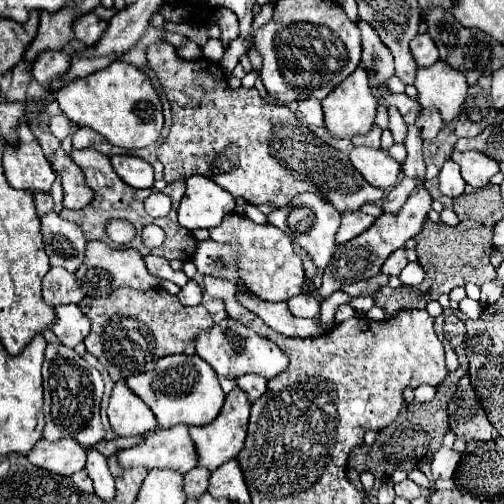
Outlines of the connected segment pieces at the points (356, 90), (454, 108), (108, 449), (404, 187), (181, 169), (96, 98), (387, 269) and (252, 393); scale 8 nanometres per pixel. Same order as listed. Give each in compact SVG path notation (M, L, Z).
M358 67L354 71L354 75L346 77L324 101L324 121L326 121L326 129L330 131L330 135L340 137L340 139L350 139L354 135L366 135L372 125L374 125L374 117L376 117L376 109L378 103L370 91L370 83L368 83L368 73Z
M438 61L430 67L418 69L416 89L420 93L422 107L436 107L442 113L444 123L450 123L458 117L462 103L466 101L466 77L462 71L450 67L444 61Z
M116 439L116 441L102 441L102 443L98 443L94 449L96 449L96 451L100 451L104 457L110 457L110 455L114 455L114 451L116 451L118 447L126 447L124 439Z
M404 177L386 197L384 201L384 211L386 213L394 213L394 211L400 211L402 203L408 199L408 195L412 193L412 189L418 187L418 179L416 177Z
M152 43L148 47L148 63L156 71L158 79L162 81L162 87L166 91L166 97L172 107L172 127L162 145L156 149L158 161L164 165L164 181L180 181L188 179L190 175L206 175L214 183L218 183L222 189L230 191L236 199L242 197L244 201L252 205L272 205L272 207L284 207L294 199L296 193L302 191L318 191L334 207L344 211L356 211L364 203L380 201L384 191L370 185L350 163L348 155L342 151L336 151L328 143L324 143L320 137L316 137L308 127L300 125L296 115L274 101L266 101L260 97L260 93L252 87L238 87L232 89L228 85L228 77L218 61L200 57L194 61L186 61L178 57L174 45L170 43Z
M114 61L102 71L86 79L76 79L56 93L56 101L66 117L78 127L90 127L102 133L112 145L140 149L154 145L162 131L162 101L156 95L150 79L134 65Z
M398 249L398 251L394 251L394 253L386 259L386 263L382 265L382 273L386 273L386 275L400 275L400 271L402 271L406 265L408 265L408 261L406 261L406 257L404 257L404 249Z
M248 373L248 375L242 375L236 381L238 381L238 387L242 387L248 393L248 399L250 401L256 401L266 391L266 379L262 375Z

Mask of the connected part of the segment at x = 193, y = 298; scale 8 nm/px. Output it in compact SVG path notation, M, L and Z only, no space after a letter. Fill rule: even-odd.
M190 279L190 281L180 289L178 299L180 299L182 305L188 305L188 307L200 305L200 301L202 301L202 289L200 289L200 285L198 285L194 279Z

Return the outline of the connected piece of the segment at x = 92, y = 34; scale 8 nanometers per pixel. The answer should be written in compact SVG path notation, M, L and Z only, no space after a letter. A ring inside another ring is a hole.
M84 13L78 19L74 19L72 31L74 31L74 37L80 39L84 45L94 45L100 39L100 35L104 33L106 25L108 23L104 19L100 19L98 15Z

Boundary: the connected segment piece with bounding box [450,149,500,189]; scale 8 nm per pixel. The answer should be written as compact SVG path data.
M452 149L450 159L460 165L464 181L468 185L472 185L474 189L480 189L480 187L488 185L490 177L500 171L498 161L490 159L488 155L484 155L480 151L464 151L464 153L460 153L460 151Z

